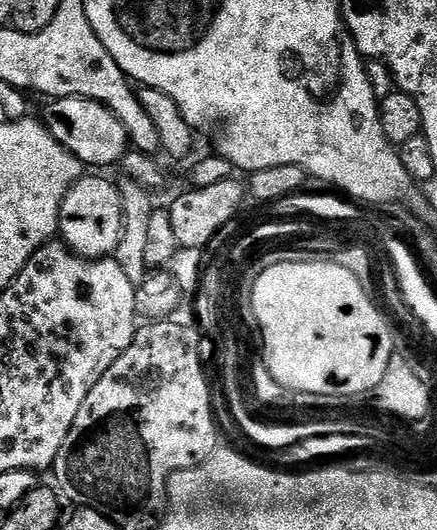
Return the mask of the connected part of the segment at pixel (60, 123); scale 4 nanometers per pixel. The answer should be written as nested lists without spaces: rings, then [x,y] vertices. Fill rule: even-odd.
[[[58,98],[50,101],[46,106],[49,107],[45,110],[43,125],[47,128],[47,132],[51,132],[51,136],[55,136],[55,140],[59,140],[59,144],[63,144],[63,148],[67,148],[67,152],[71,152],[86,167],[116,167],[130,149],[131,143],[127,128],[122,124],[119,118],[103,104],[99,104],[90,98]]]

